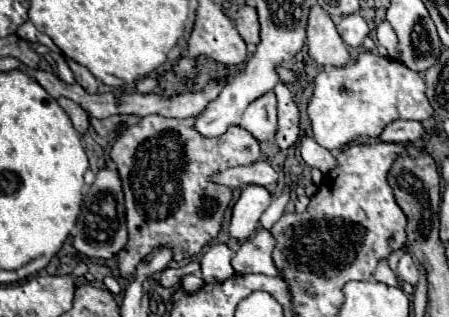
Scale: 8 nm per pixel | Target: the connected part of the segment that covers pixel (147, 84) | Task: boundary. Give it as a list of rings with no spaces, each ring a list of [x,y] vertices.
[[[146,76],[146,78],[142,78],[142,80],[136,82],[136,92],[140,92],[140,94],[150,94],[150,92],[156,90],[156,86],[158,86],[156,78]]]

